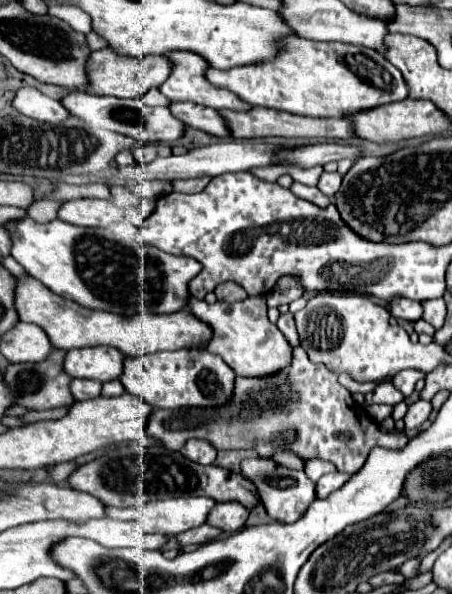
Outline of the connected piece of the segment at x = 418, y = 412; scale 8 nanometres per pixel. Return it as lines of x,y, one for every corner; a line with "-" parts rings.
418,399
416,403
410,405
406,417
404,417
404,423
406,423
406,429
414,429
418,425
422,425
428,415
432,411
432,401
424,401
424,399

